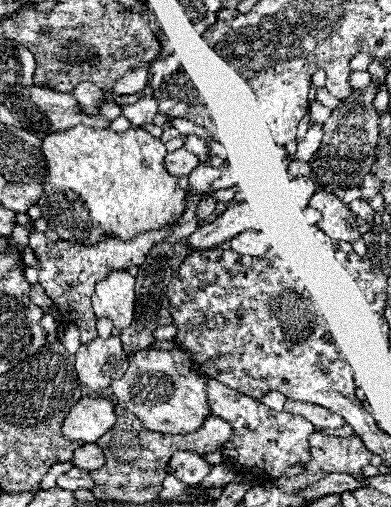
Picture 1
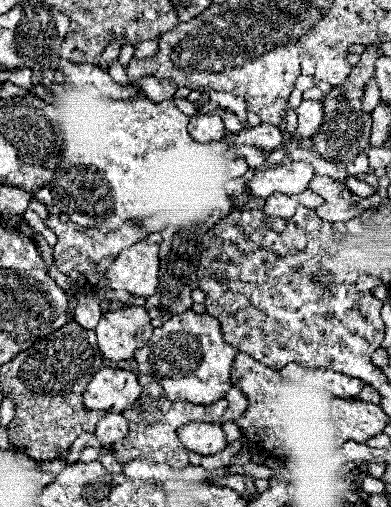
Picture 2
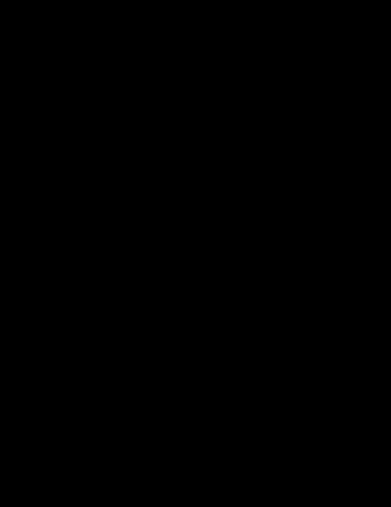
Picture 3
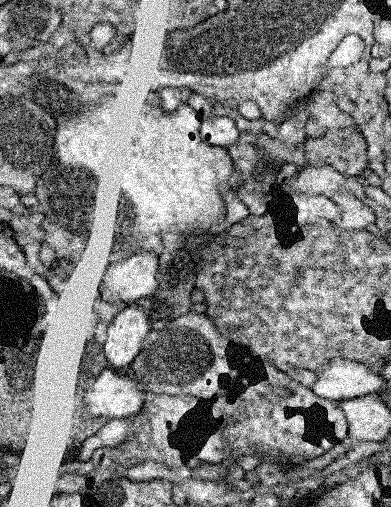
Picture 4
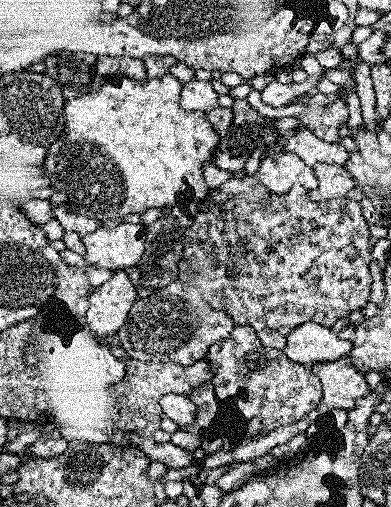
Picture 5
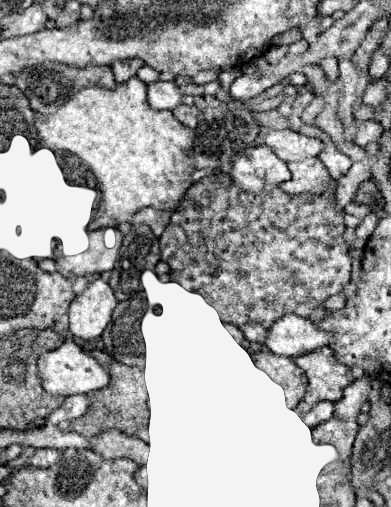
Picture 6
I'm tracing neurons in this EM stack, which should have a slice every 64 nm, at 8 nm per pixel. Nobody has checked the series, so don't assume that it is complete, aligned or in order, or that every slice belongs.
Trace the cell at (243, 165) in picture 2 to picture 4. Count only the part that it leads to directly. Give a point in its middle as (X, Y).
(244, 157)

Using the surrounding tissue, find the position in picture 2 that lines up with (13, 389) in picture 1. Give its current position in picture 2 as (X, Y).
(34, 363)

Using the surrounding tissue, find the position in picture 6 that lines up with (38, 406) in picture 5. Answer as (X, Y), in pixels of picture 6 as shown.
(27, 415)

